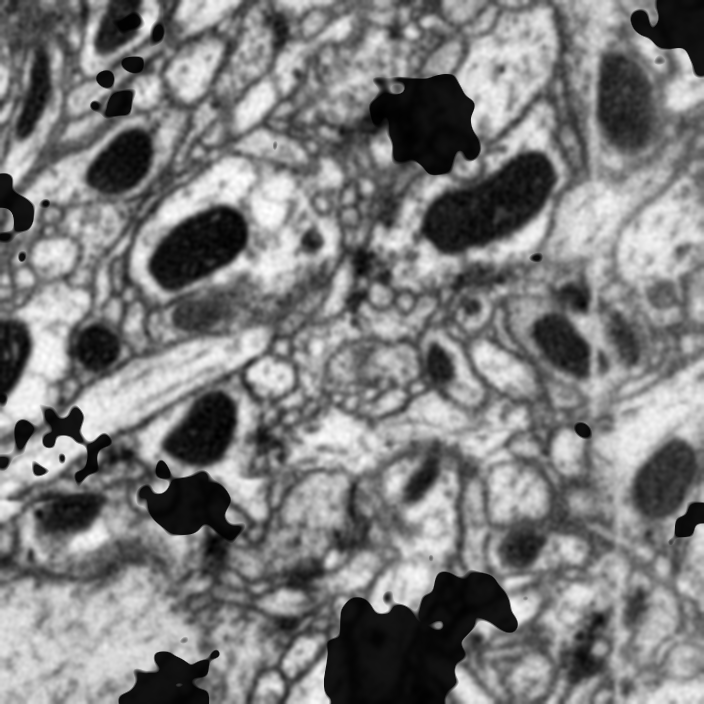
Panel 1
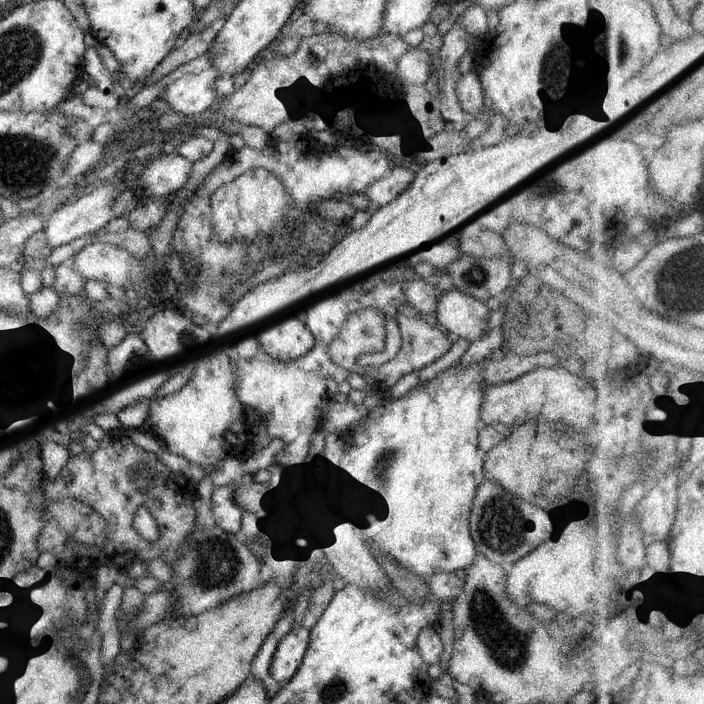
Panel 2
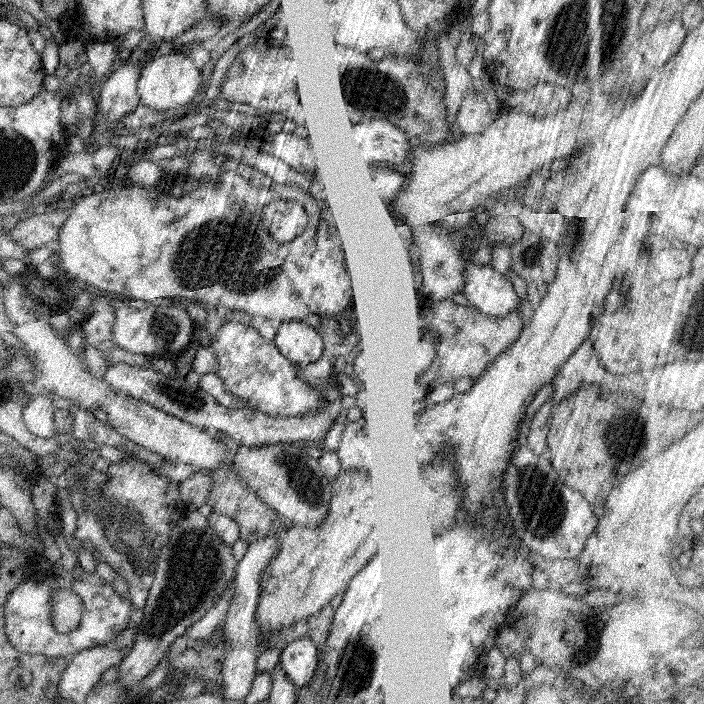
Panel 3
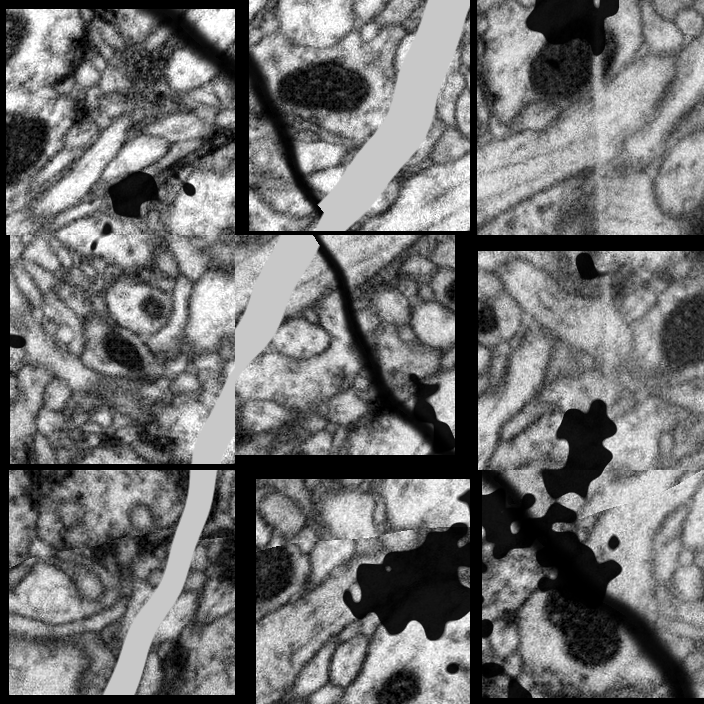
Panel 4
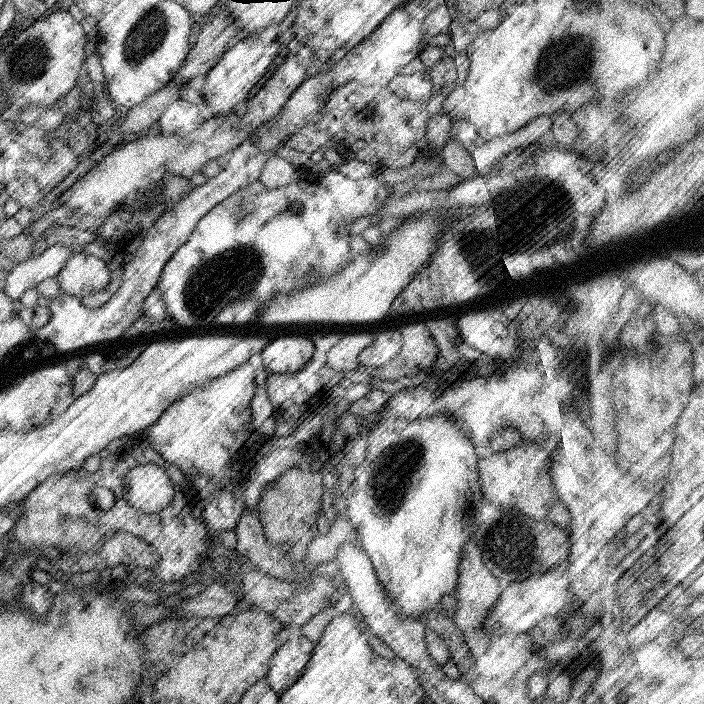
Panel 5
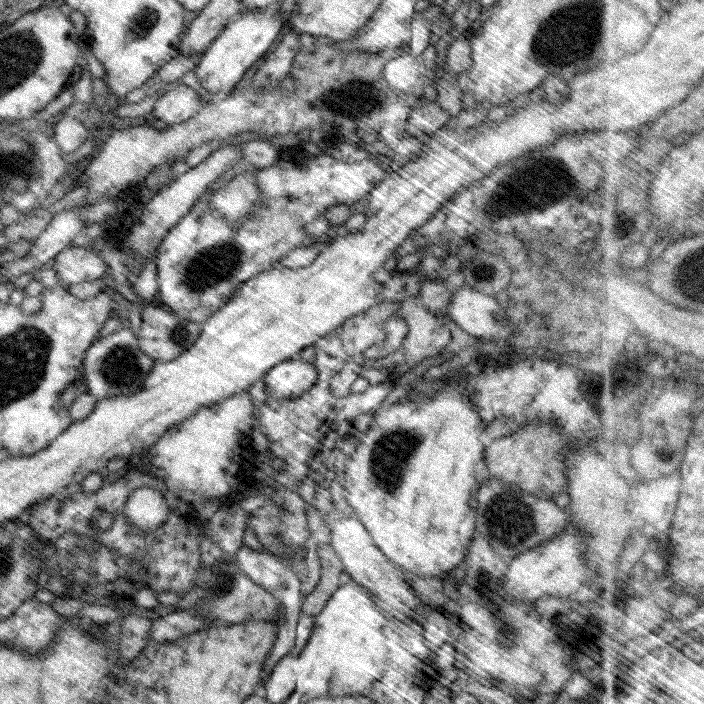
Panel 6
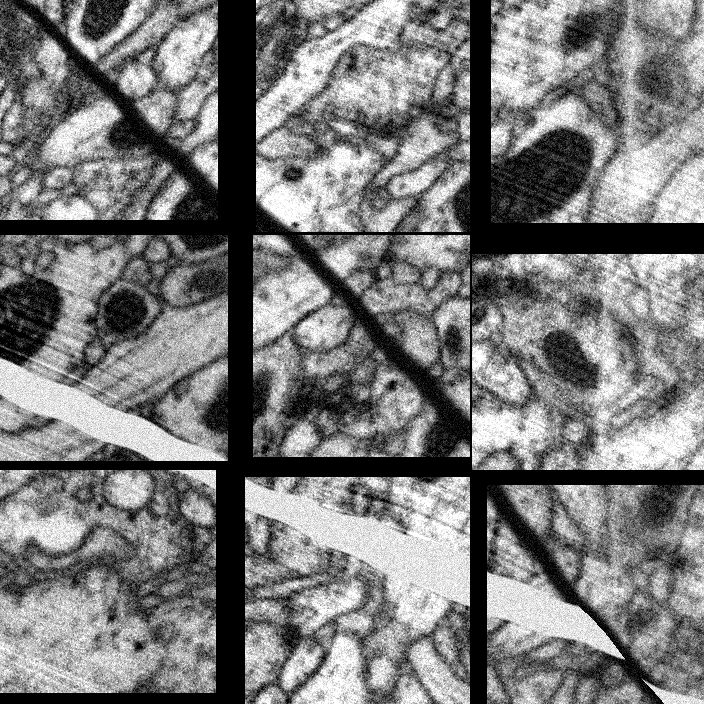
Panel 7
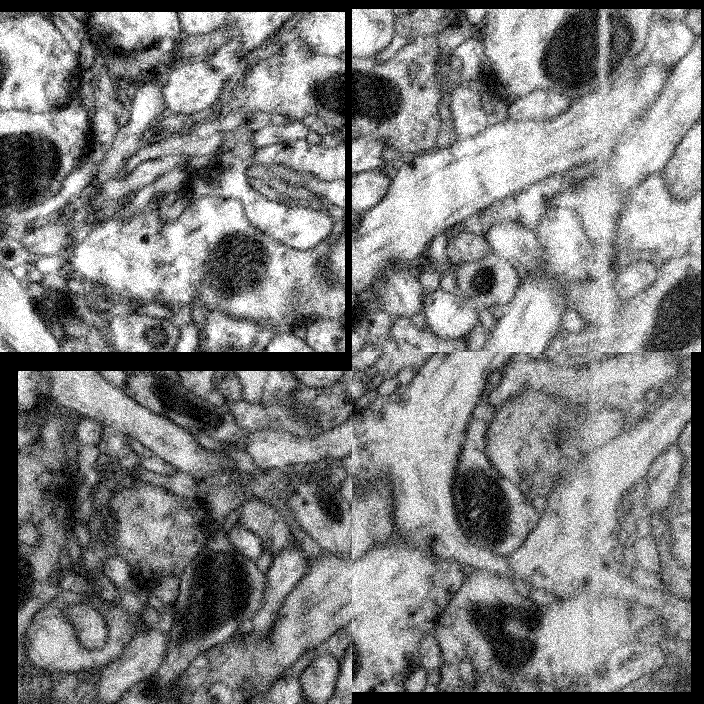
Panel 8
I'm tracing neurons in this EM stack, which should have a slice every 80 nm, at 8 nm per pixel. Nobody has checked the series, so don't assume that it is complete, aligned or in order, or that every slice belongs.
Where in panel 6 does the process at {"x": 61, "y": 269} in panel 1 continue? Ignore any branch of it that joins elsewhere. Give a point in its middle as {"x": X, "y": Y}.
{"x": 76, "y": 266}

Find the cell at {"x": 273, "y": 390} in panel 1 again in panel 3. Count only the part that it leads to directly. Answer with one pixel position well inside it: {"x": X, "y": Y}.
{"x": 299, "y": 342}

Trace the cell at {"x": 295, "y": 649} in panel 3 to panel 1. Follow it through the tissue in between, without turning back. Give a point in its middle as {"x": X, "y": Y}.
{"x": 305, "y": 649}

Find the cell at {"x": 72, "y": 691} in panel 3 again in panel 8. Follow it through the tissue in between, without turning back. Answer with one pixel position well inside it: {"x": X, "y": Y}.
{"x": 142, "y": 659}

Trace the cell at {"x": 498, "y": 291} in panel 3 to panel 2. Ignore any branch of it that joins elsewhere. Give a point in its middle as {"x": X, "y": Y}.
{"x": 465, "y": 316}

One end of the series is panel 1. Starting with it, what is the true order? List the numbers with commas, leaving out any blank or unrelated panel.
1, 7, 5, 6, 2, 4, 8, 3

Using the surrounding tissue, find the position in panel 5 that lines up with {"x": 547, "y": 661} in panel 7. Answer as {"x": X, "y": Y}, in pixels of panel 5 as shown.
{"x": 524, "y": 650}

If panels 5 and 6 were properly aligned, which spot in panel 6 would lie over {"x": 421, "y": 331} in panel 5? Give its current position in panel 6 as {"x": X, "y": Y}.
{"x": 424, "y": 321}

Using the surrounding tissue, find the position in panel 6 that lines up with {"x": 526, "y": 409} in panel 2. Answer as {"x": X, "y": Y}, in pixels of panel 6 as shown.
{"x": 532, "y": 398}

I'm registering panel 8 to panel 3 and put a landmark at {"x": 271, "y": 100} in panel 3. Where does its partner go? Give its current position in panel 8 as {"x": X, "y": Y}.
{"x": 297, "y": 105}

